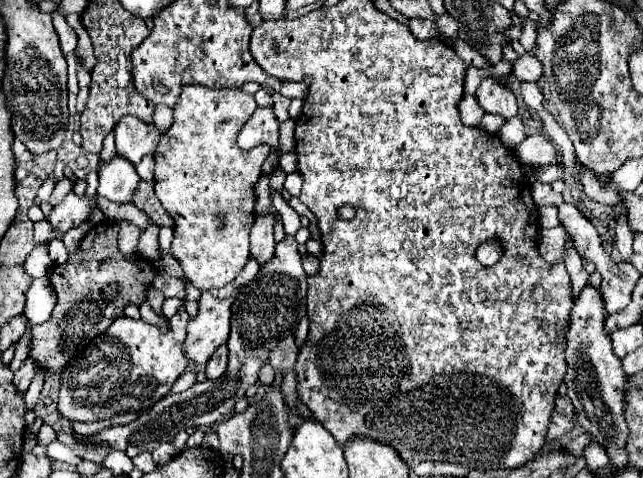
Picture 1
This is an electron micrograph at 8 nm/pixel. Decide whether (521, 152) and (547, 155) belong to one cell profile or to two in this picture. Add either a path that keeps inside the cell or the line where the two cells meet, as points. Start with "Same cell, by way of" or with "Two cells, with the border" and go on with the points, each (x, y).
Same cell, by way of (534, 156)

